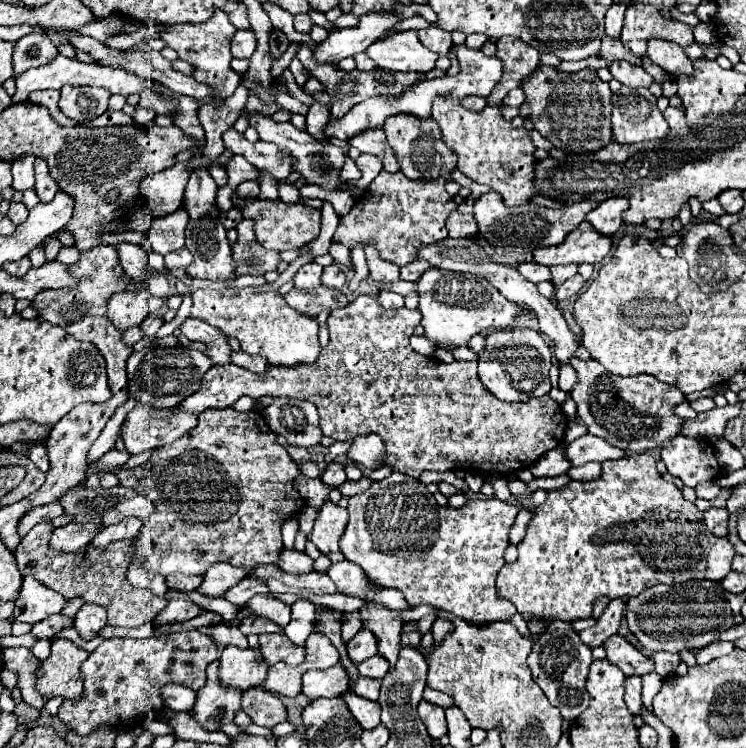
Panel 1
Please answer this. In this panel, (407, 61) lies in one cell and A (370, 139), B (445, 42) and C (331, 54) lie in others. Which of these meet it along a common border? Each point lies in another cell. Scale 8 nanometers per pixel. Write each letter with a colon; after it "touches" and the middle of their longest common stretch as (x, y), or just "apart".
A: apart
B: touches (424, 44)
C: touches (372, 43)

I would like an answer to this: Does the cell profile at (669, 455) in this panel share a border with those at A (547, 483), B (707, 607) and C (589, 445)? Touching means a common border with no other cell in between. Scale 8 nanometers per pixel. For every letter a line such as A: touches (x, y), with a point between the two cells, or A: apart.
A: apart
B: apart
C: apart

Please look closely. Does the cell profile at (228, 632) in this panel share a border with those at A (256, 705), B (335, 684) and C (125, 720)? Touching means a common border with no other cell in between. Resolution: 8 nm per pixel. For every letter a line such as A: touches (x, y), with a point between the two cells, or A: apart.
A: apart
B: apart
C: touches (214, 640)

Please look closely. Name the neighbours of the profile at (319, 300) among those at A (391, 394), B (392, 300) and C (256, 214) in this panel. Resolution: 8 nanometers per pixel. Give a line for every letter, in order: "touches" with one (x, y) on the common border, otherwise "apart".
A: touches (341, 308)
B: apart
C: apart

